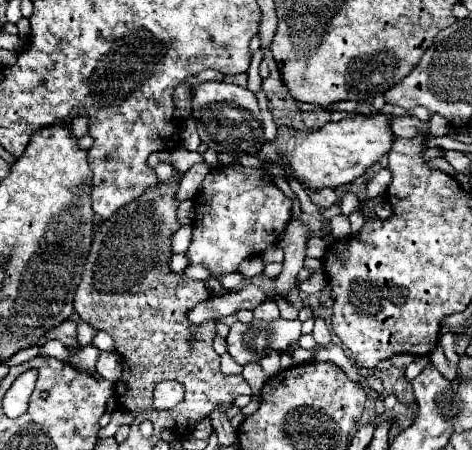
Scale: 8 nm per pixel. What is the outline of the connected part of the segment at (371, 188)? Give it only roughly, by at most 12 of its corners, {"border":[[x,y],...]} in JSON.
{"border":[[380,170],[367,184],[367,198],[381,196],[386,191],[391,172]]}

